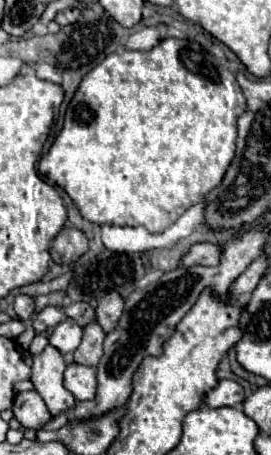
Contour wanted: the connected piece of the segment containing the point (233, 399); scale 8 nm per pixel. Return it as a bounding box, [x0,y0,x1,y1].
[204,380,244,408]

